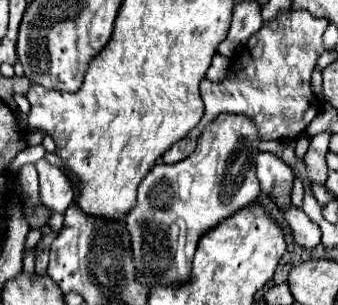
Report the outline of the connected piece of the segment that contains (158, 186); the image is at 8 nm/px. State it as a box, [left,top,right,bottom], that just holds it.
[126,113,260,285]

